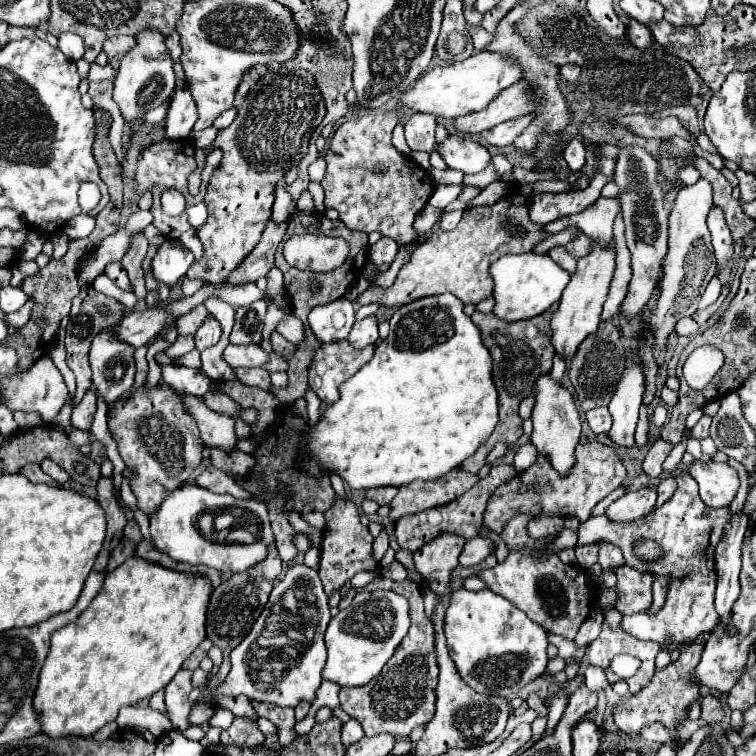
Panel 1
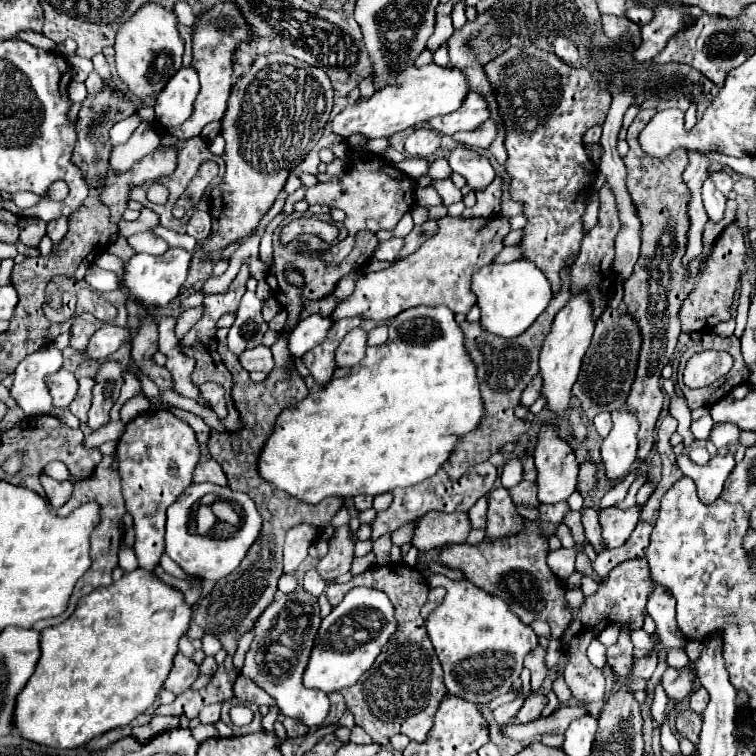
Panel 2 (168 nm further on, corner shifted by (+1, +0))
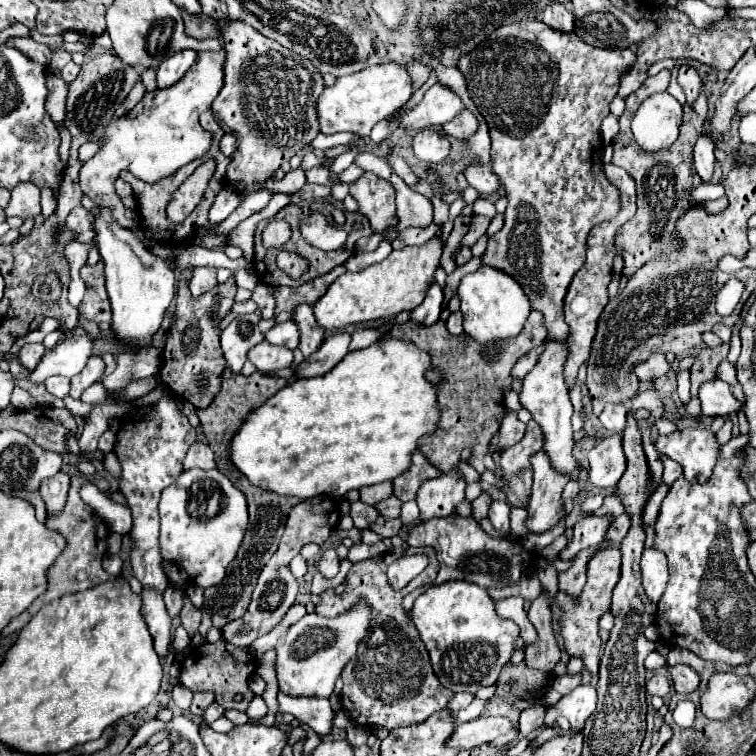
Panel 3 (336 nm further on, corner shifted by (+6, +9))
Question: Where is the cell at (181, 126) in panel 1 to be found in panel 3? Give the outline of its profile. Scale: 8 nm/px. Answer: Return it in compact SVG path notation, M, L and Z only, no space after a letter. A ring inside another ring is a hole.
M181 50L169 56L169 60L163 60L161 66L157 68L157 86L159 88L173 86L191 68L195 58L197 58L195 50Z

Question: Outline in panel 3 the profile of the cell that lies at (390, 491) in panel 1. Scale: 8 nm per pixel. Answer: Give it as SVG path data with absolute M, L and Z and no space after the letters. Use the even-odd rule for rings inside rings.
M391 496L391 498L387 498L387 500L381 500L375 508L377 508L381 514L385 514L387 518L399 518L401 500L397 500L395 496Z

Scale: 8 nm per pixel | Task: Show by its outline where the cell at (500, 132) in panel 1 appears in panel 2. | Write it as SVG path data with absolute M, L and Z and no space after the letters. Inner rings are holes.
M488 119L488 121L484 121L478 129L466 131L466 133L456 133L456 135L452 135L452 137L454 137L458 143L470 147L470 149L488 149L488 147L492 145L496 133L498 133L496 123L494 123L492 119Z

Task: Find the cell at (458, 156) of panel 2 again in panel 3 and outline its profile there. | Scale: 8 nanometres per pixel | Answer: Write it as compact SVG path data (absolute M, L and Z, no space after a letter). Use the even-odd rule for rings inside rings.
M471 164L465 168L465 178L467 182L477 188L481 194L485 196L491 196L491 194L497 194L499 188L501 188L501 180L499 176L491 170L489 164Z

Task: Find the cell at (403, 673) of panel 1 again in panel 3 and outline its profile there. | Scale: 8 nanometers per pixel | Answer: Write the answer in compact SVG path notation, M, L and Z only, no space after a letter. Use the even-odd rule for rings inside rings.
M433 548L425 550L429 554L429 566L403 590L393 590L385 580L389 562L385 560L385 554L381 554L377 558L369 558L351 566L347 574L347 590L343 592L343 596L335 596L333 590L321 594L323 600L317 606L317 612L323 616L339 616L339 612L349 610L357 600L365 600L373 608L373 624L369 624L365 640L361 640L361 644L357 646L357 654L341 672L341 678L345 682L341 690L341 706L351 712L353 722L359 726L383 726L387 730L413 726L443 710L453 698L453 692L441 686L437 676L433 674L429 654L419 638L419 632L413 626L409 614L401 608L401 600L405 594L423 584L433 584L439 572Z

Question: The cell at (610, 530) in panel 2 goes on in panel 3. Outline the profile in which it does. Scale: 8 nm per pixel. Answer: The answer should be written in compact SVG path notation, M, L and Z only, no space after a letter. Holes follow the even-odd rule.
M587 516L583 520L579 520L575 526L573 526L573 538L571 538L571 544L567 544L565 550L561 550L559 558L561 560L573 560L581 550L585 548L593 548L597 544L601 544L607 528L611 526L611 520L601 516Z

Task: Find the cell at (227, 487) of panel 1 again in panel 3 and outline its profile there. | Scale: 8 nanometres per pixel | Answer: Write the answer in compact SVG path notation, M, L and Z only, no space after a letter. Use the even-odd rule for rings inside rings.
M195 442L185 460L183 460L183 468L189 470L189 468L205 468L205 470L211 470L215 468L215 458L213 458L213 450L205 444L205 442Z

